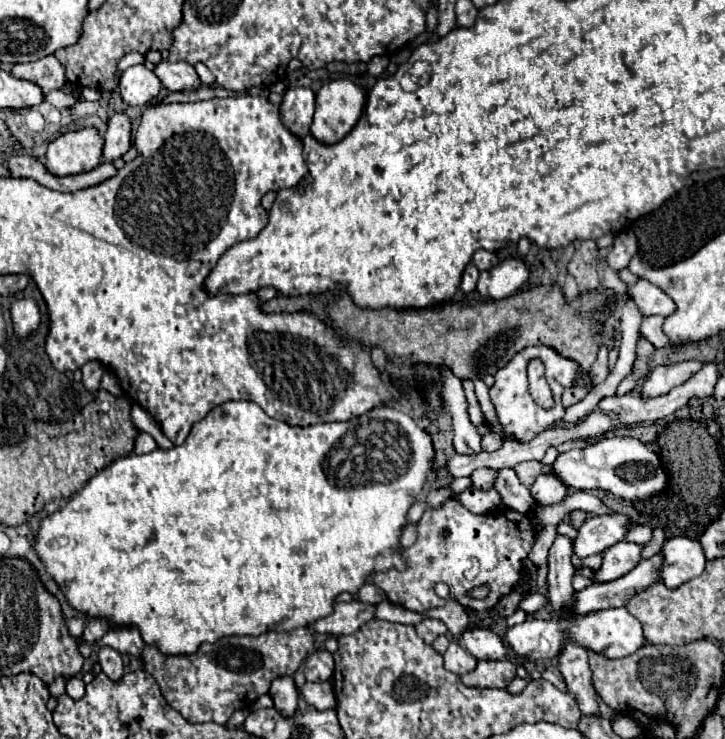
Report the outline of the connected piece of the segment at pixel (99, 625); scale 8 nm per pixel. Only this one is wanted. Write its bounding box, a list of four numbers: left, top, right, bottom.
[79,618,109,644]

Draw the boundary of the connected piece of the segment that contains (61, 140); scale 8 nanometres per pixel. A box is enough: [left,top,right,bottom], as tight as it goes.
[47,128,103,176]

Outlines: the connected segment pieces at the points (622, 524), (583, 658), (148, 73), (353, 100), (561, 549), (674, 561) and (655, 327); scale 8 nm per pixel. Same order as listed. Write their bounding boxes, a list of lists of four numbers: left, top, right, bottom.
[[575,512,639,558],[559,640,599,716],[119,66,163,106],[311,78,365,144],[547,536,575,620],[661,536,707,588],[641,316,671,348]]

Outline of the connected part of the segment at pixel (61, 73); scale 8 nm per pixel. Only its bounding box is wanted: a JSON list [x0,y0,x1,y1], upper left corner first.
[11,56,67,94]

